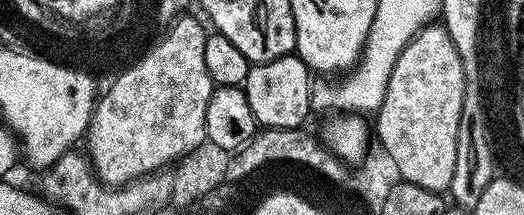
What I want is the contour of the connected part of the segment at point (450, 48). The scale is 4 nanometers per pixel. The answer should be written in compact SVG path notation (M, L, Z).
M438 22L427 24L414 35L408 46L404 46L400 58L396 58L396 66L392 66L392 78L388 78L384 102L376 113L376 140L384 144L384 150L396 162L405 183L424 186L424 190L439 194L449 189L452 174L456 171L456 138L460 130L465 93L466 71L460 62L460 54L456 54L456 46L448 30Z

